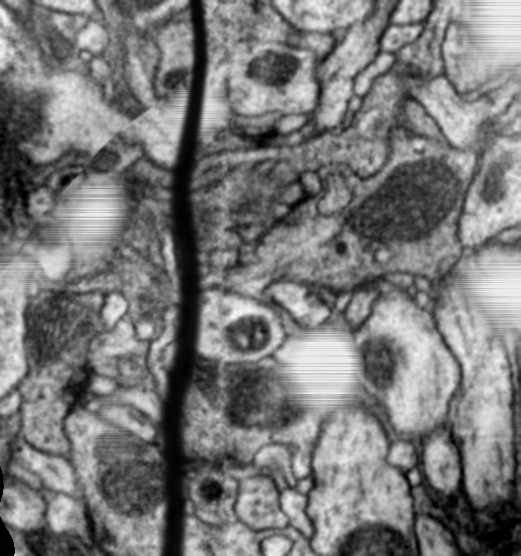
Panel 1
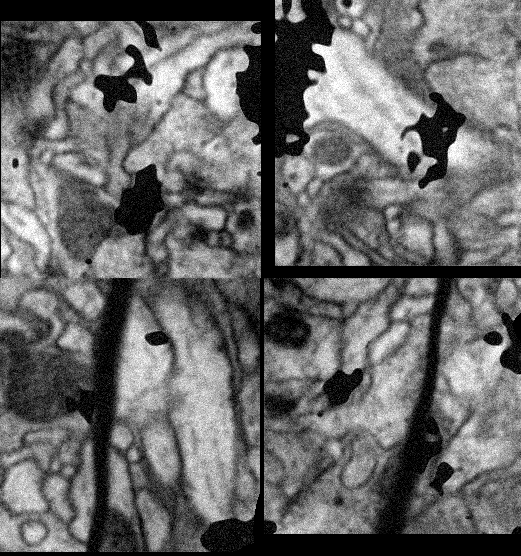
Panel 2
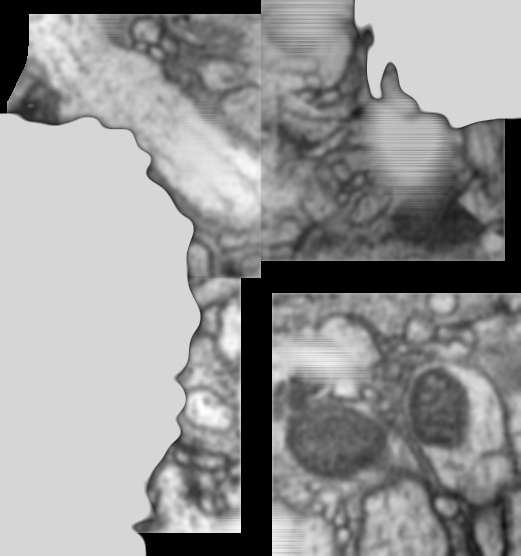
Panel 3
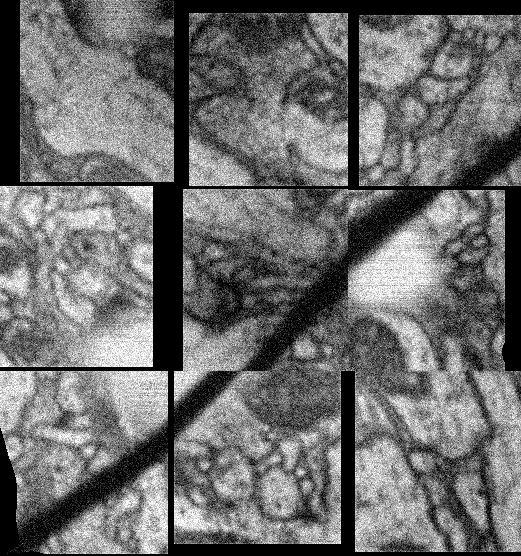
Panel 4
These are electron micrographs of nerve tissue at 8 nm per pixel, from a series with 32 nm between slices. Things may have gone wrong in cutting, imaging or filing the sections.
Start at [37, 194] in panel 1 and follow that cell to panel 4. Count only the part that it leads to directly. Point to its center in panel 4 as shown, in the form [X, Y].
[29, 207]

